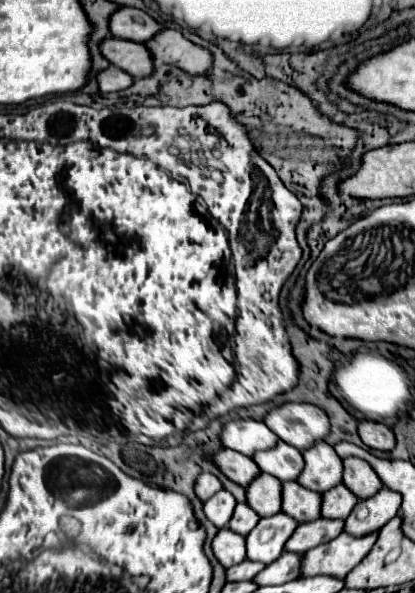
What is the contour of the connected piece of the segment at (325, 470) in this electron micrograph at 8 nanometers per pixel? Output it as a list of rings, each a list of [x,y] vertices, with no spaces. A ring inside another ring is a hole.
[[[320,440],[314,446],[302,450],[302,458],[304,470],[296,480],[298,484],[322,494],[342,482],[342,460],[330,444]]]

